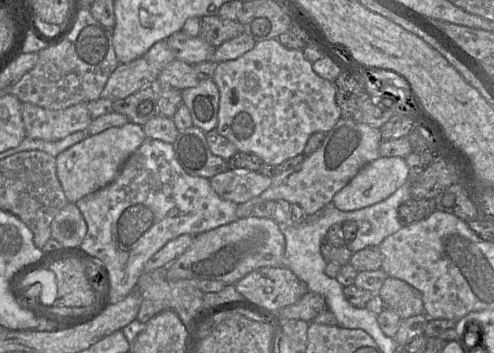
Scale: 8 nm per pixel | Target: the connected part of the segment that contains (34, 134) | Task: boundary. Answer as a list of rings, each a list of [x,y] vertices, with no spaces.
[[[22,103],[21,115],[26,137],[54,142],[77,132],[86,131],[92,121],[88,103],[79,103],[64,110],[48,110]]]

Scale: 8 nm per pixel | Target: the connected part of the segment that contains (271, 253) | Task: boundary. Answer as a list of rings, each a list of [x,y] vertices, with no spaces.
[[[249,216],[194,236],[189,248],[166,267],[166,279],[168,281],[184,279],[216,280],[222,281],[226,285],[234,285],[255,269],[261,267],[284,267],[284,255],[285,237],[282,232],[282,226],[277,224],[272,218]]]

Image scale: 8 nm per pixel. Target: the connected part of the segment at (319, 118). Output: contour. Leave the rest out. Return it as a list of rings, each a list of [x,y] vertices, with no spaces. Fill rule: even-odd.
[[[277,38],[258,41],[255,46],[234,60],[227,60],[216,64],[213,80],[218,86],[220,92],[217,132],[230,140],[239,152],[254,153],[261,158],[263,163],[277,166],[283,161],[292,158],[298,154],[302,154],[308,138],[315,132],[327,133],[330,131],[337,121],[341,118],[341,112],[336,104],[337,87],[334,82],[320,77],[312,68],[312,63],[308,61],[302,50],[289,49],[283,46]]]

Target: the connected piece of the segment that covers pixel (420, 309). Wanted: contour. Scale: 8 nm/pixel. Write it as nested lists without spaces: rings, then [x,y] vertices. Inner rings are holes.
[[[387,277],[378,294],[401,320],[425,314],[421,293],[403,280]]]

